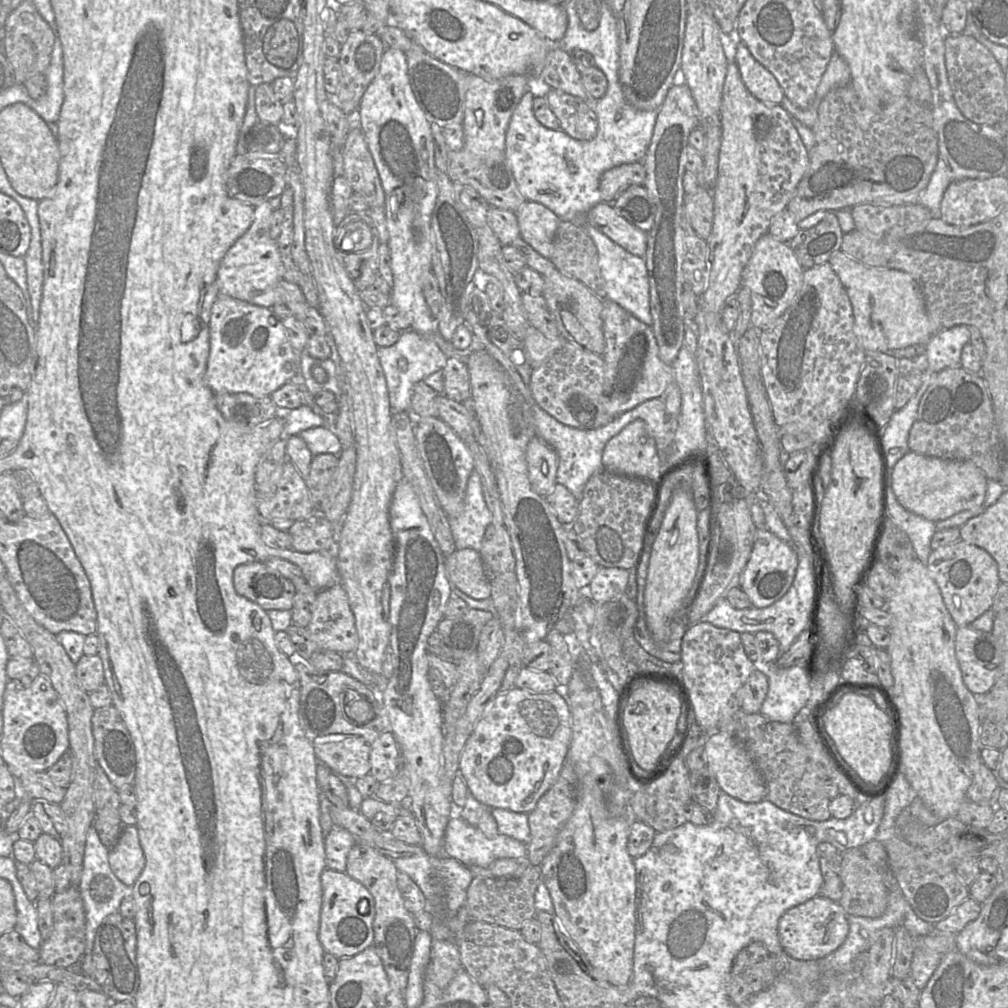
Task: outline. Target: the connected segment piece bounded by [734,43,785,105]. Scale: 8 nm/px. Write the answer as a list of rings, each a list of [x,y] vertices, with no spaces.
[[[745,44],[737,45],[734,62],[743,83],[754,97],[763,103],[781,104],[785,98],[781,86],[774,75],[752,56]]]

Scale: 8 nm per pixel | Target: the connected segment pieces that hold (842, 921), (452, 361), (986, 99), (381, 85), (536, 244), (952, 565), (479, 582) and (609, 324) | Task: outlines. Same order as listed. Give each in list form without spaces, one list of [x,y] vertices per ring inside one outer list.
[[[816,896],[787,910],[778,923],[783,950],[792,959],[818,960],[837,950],[849,933],[848,914],[842,906],[827,897]]]
[[[450,357],[442,371],[444,373],[444,394],[457,402],[469,404],[471,383],[465,361]]]
[[[964,33],[946,35],[944,45],[948,80],[960,112],[970,121],[988,126],[1006,119],[1004,71],[992,53],[973,36]]]
[[[390,47],[384,51],[379,73],[366,89],[358,109],[354,112],[354,125],[360,127],[364,134],[385,193],[384,210],[389,232],[387,246],[393,273],[390,305],[411,318],[411,330],[422,335],[432,335],[436,332],[437,318],[431,314],[426,303],[423,286],[432,268],[431,215],[437,198],[434,127],[428,121],[411,89],[407,59],[403,51]]]
[[[526,200],[515,212],[520,237],[545,258],[552,255],[552,243],[560,218],[541,203]]]
[[[958,540],[932,550],[925,566],[938,586],[945,607],[957,627],[969,626],[972,621],[991,609],[1000,579],[995,560],[984,549]]]
[[[472,548],[456,549],[446,558],[446,572],[452,586],[474,599],[490,598],[488,582],[480,553]]]
[[[608,299],[603,300],[601,317],[605,340],[603,404],[607,413],[618,416],[647,400],[661,397],[675,383],[675,371],[660,359],[651,326]]]

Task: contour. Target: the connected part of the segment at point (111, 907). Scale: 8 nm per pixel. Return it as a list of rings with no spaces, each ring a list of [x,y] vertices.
[[[91,826],[86,835],[86,843],[83,858],[83,868],[78,884],[78,890],[82,896],[86,916],[85,925],[85,953],[90,953],[95,933],[102,921],[109,915],[118,913],[122,900],[131,896],[131,889],[122,883],[113,873],[109,865],[109,848],[99,839],[96,830]]]

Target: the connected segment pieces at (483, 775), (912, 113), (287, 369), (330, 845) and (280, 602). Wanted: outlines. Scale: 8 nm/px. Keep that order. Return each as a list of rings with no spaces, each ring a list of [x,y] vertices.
[[[514,686],[489,703],[486,712],[476,722],[461,752],[458,772],[470,795],[487,807],[530,813],[558,779],[566,762],[571,735],[571,712],[562,695],[556,690],[536,693]]]
[[[851,83],[835,87],[823,98],[811,130],[815,143],[808,152],[809,166],[787,205],[797,223],[819,210],[835,212],[859,204],[892,206],[917,203],[938,161],[938,135],[933,125],[932,108],[911,100],[908,95],[882,105],[880,110],[872,110],[860,100]]]
[[[219,295],[211,308],[209,336],[210,351],[204,378],[214,393],[249,393],[255,397],[267,397],[300,373],[300,357],[303,351],[292,347],[281,319],[269,308]]]
[[[334,825],[324,837],[326,868],[345,872],[348,853],[355,844],[356,838],[349,831]]]
[[[252,562],[237,566],[233,572],[236,592],[264,610],[291,610],[296,594],[294,584],[265,563]]]

